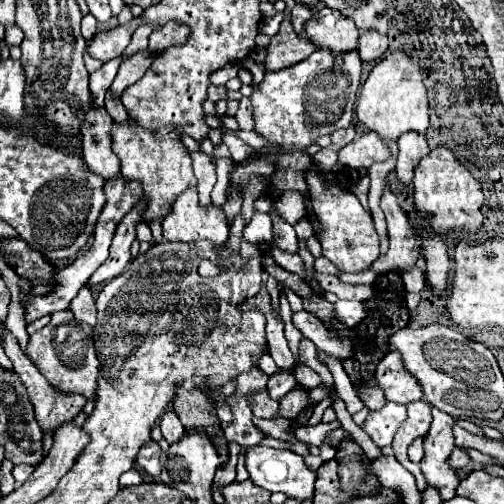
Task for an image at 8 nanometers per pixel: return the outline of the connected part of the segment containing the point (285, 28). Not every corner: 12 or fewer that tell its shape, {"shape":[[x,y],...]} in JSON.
{"shape":[[286,17],[266,47],[266,71],[280,71],[314,53]]}

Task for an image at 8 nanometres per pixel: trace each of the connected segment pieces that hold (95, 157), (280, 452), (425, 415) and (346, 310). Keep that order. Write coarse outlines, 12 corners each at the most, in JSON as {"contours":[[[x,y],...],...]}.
{"contours":[[[92,107],[82,125],[88,171],[104,181],[120,173],[112,153],[112,117]],[[246,447],[252,483],[298,501],[316,473],[288,449]],[[426,401],[408,405],[408,417],[394,435],[394,457],[426,489],[420,467],[410,463],[408,445],[428,433],[432,415]],[[336,301],[334,317],[354,327],[366,317],[360,301]]]}

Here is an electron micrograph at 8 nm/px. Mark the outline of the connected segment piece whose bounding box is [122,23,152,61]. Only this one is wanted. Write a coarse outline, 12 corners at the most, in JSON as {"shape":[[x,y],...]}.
{"shape":[[142,23],[122,53],[122,61],[148,47],[152,27]]}

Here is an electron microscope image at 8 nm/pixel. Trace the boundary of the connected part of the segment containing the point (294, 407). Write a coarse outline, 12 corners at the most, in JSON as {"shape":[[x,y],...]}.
{"shape":[[294,387],[280,401],[278,417],[296,419],[308,405],[308,391]]}

